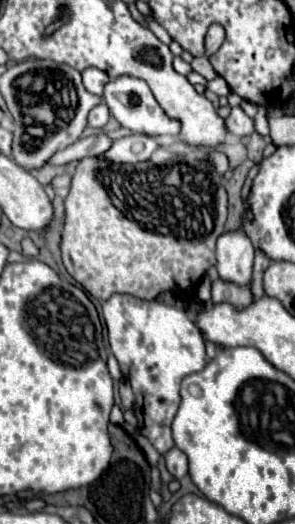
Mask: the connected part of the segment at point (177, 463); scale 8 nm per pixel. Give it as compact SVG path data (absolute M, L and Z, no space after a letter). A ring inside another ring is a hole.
M178 448L168 450L168 452L164 454L164 460L166 460L168 472L170 472L176 480L180 480L180 478L184 478L184 476L188 474L188 458L186 458L186 454L184 454L182 450L178 450Z

